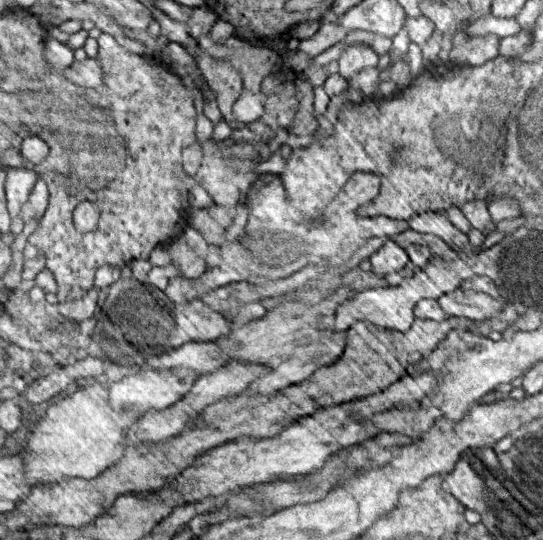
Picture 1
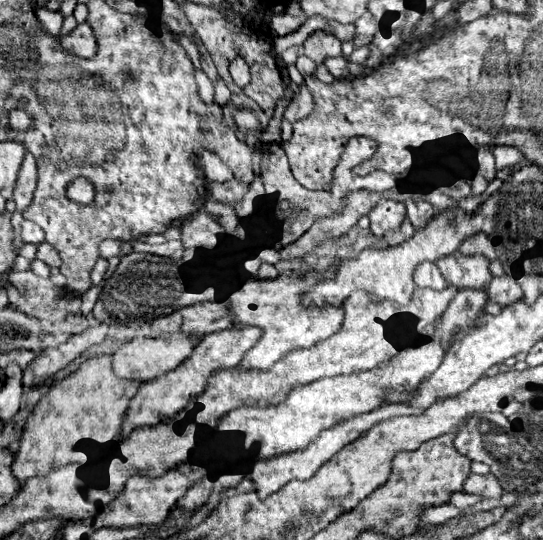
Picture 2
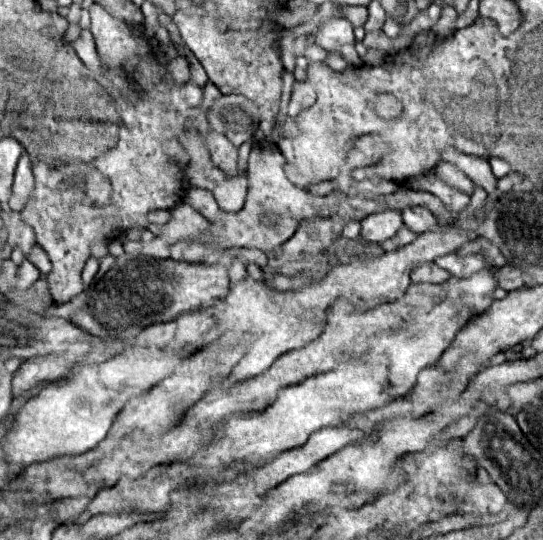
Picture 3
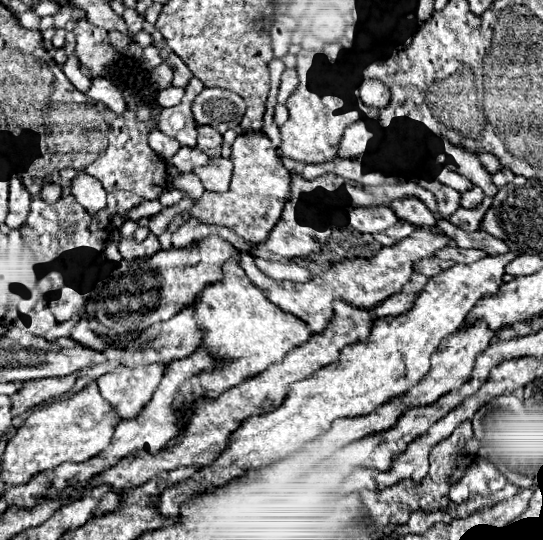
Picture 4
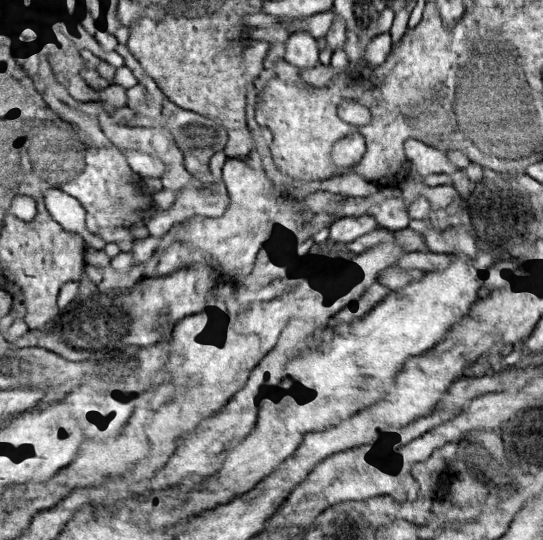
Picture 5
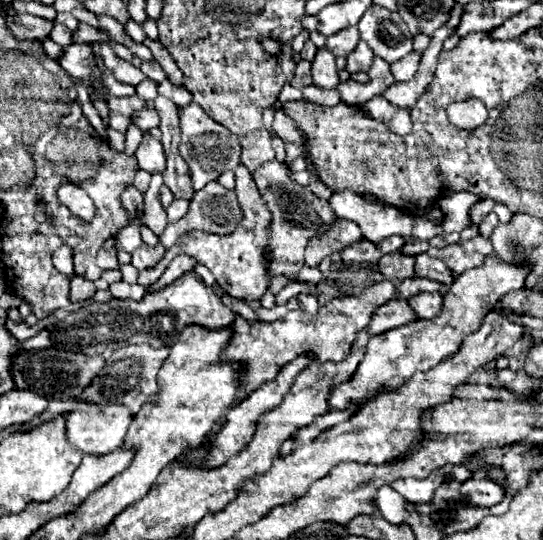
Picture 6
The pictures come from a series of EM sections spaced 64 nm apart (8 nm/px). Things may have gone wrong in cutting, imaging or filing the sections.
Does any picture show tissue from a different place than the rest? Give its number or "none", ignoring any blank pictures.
none

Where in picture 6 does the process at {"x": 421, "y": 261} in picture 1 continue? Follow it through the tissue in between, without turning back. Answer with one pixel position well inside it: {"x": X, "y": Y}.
{"x": 378, "y": 221}

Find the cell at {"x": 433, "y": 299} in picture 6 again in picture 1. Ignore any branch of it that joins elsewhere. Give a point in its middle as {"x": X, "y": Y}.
{"x": 428, "y": 309}

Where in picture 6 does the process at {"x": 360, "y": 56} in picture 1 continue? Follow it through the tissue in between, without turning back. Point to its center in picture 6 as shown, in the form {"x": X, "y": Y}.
{"x": 326, "y": 75}

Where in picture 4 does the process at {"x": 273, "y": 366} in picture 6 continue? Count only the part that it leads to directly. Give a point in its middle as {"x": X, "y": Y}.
{"x": 361, "y": 283}

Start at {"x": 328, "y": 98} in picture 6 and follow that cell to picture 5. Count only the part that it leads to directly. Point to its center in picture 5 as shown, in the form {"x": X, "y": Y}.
{"x": 285, "y": 69}

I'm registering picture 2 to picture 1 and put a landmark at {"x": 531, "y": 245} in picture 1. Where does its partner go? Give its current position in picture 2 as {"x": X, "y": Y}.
{"x": 532, "y": 189}

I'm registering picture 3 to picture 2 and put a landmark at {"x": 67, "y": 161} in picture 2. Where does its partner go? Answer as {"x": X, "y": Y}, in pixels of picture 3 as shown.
{"x": 62, "y": 160}

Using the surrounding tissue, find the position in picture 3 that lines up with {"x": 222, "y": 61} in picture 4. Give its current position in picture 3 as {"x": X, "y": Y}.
{"x": 236, "y": 67}

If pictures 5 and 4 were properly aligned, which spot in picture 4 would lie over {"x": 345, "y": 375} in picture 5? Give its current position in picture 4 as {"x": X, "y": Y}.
{"x": 389, "y": 364}

